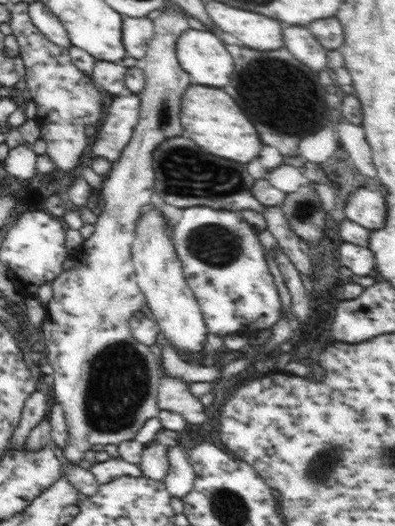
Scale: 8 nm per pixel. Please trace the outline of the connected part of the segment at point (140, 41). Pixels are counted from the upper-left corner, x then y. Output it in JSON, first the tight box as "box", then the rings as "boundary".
{"box":[122,16,155,59],"boundary":[[[123,16],[122,41],[127,55],[134,59],[143,59],[147,45],[155,34],[155,25],[148,17],[131,18]]]}

